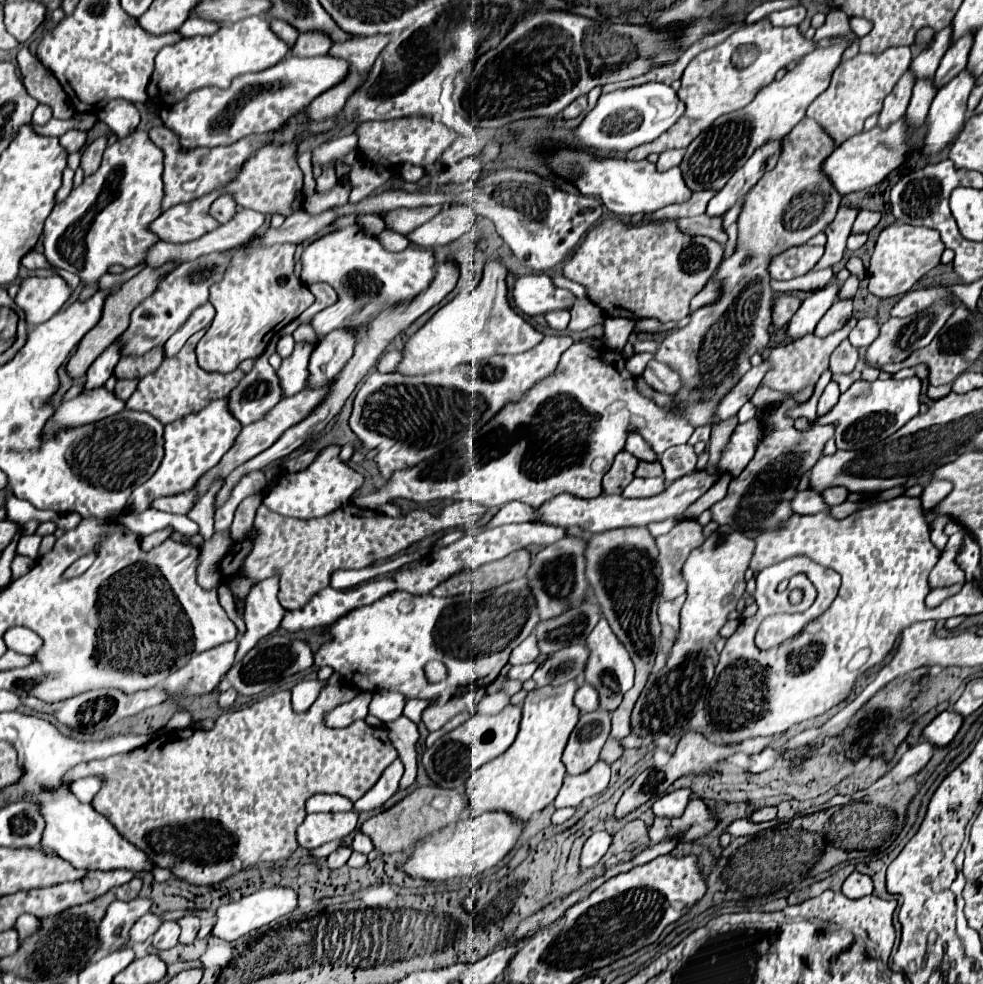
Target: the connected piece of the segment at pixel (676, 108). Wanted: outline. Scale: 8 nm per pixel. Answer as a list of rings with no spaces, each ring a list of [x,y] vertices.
[[[648,82],[636,88],[616,90],[600,96],[596,108],[576,128],[576,138],[586,148],[626,154],[632,148],[656,140],[684,114],[684,110],[686,106],[678,98],[678,94],[670,86],[660,82]]]

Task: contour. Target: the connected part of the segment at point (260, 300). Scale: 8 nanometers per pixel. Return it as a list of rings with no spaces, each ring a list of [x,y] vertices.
[[[250,242],[238,246],[226,266],[224,278],[210,286],[216,318],[196,346],[198,366],[202,370],[226,374],[236,370],[246,358],[256,360],[268,346],[268,342],[262,342],[266,334],[276,324],[284,328],[314,302],[308,286],[294,274],[294,252],[294,244],[262,246]]]

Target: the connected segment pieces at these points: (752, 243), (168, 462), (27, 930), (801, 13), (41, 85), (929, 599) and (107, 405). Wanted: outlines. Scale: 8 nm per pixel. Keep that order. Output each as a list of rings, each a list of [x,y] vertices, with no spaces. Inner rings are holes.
[[[802,118],[798,126],[788,134],[788,138],[784,138],[776,168],[766,172],[744,198],[744,206],[738,218],[736,252],[728,260],[724,260],[714,274],[714,278],[722,280],[720,300],[696,310],[690,316],[690,324],[668,334],[654,354],[656,360],[676,370],[684,382],[682,394],[674,396],[678,406],[672,408],[672,412],[688,418],[692,426],[714,422],[708,446],[708,470],[712,472],[730,434],[738,426],[736,418],[718,424],[714,418],[714,406],[718,406],[718,398],[726,396],[730,388],[750,370],[750,356],[768,344],[772,306],[772,288],[768,274],[770,258],[786,248],[806,244],[812,236],[826,230],[826,226],[838,212],[842,194],[830,180],[826,180],[826,174],[822,172],[822,162],[834,148],[836,144],[832,136],[812,118]],[[796,194],[800,194],[800,206],[796,206],[796,210],[788,210]]]
[[[226,398],[214,400],[204,410],[182,416],[176,422],[166,424],[164,426],[164,440],[166,440],[164,460],[156,470],[156,474],[132,492],[126,512],[144,512],[146,502],[150,502],[150,498],[170,496],[170,494],[188,490],[188,486],[198,482],[202,474],[206,474],[210,468],[214,468],[222,460],[222,456],[234,446],[234,440],[240,434],[240,430],[242,430],[242,424],[230,414]]]
[[[22,914],[18,920],[16,920],[16,926],[14,926],[20,934],[20,940],[22,938],[28,938],[30,934],[34,934],[34,930],[38,928],[38,918],[34,914]]]
[[[792,6],[786,8],[782,12],[772,12],[770,14],[770,22],[774,26],[798,26],[806,16],[806,8],[804,6]]]
[[[22,48],[18,52],[16,64],[26,92],[40,104],[50,106],[54,118],[70,118],[74,114],[74,108],[68,106],[68,98],[62,86],[58,86],[58,80],[50,72],[46,72],[46,68],[32,56],[28,48]]]
[[[957,583],[950,587],[932,589],[925,599],[925,604],[928,608],[934,608],[951,594],[958,593],[961,588],[962,584]]]
[[[104,386],[96,390],[86,390],[80,396],[64,402],[60,408],[56,408],[56,414],[52,420],[44,426],[44,436],[50,438],[54,432],[62,428],[74,428],[80,424],[90,424],[96,420],[102,420],[106,416],[118,414],[124,410],[124,402],[116,398],[114,392],[108,392]]]

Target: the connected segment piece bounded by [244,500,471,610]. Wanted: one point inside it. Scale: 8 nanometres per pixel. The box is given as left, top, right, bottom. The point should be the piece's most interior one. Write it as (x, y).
(303, 553)

